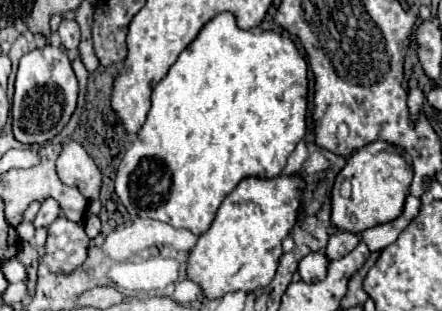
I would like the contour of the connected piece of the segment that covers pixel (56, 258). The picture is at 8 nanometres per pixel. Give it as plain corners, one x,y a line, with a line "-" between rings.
58,217
48,227
48,239
40,255
40,263
50,271
72,271
84,263
88,253
88,237
84,227

